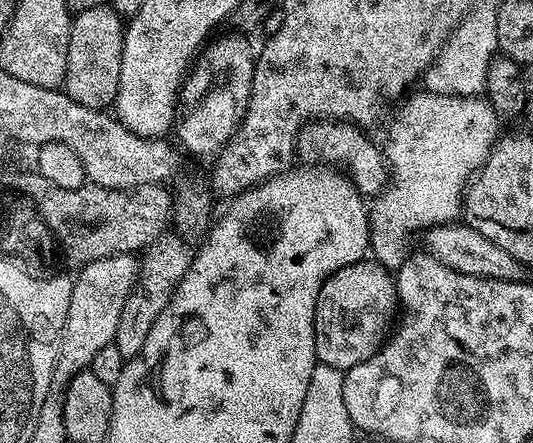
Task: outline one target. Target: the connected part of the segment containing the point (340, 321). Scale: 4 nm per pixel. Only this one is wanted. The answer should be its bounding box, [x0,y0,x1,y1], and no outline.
[315,256,402,372]

